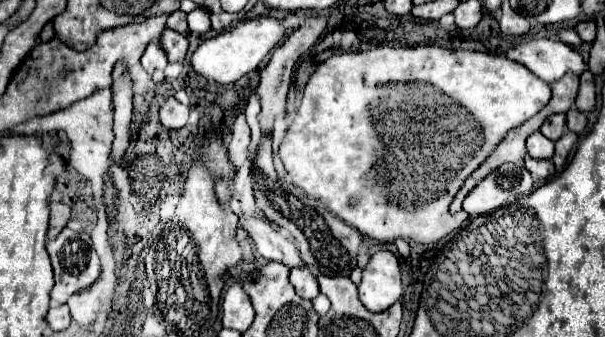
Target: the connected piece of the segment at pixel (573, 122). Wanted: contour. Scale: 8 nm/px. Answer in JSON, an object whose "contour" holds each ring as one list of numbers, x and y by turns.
{"contour":[[575,106,567,112,567,128,575,134,581,134,587,128,587,118,583,112,579,112]]}

